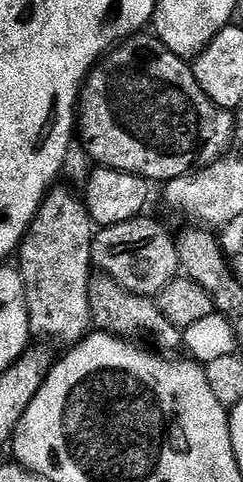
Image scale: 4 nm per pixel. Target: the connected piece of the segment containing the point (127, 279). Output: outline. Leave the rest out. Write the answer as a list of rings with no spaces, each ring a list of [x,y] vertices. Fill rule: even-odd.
[[[145,215],[135,217],[132,221],[127,221],[121,225],[109,225],[101,228],[95,234],[95,241],[92,245],[95,268],[108,277],[114,278],[124,289],[131,293],[137,293],[140,297],[155,298],[164,292],[165,287],[175,281],[182,273],[182,258],[177,238],[172,238],[170,234],[163,233],[160,225],[156,221],[151,221],[151,216]]]

